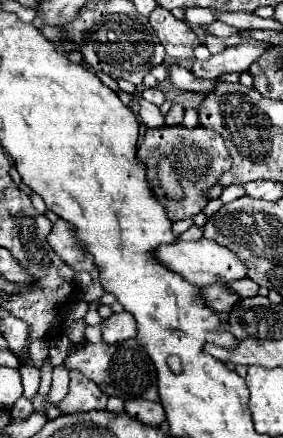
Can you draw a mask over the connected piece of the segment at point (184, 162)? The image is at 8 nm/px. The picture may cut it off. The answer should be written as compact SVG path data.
M178 124L178 126L164 126L164 128L146 130L144 142L140 144L137 154L144 162L158 164L160 158L164 156L164 150L166 150L166 156L170 156L170 160L176 160L176 170L186 172L184 198L174 200L174 202L168 198L166 212L174 222L182 220L182 218L188 218L188 216L192 218L192 216L196 216L198 212L204 210L204 206L208 202L204 194L218 184L220 176L232 166L230 164L232 158L230 158L226 146L224 146L224 140L220 138L220 134L210 130L210 128L204 128L204 126L184 128L182 124Z

